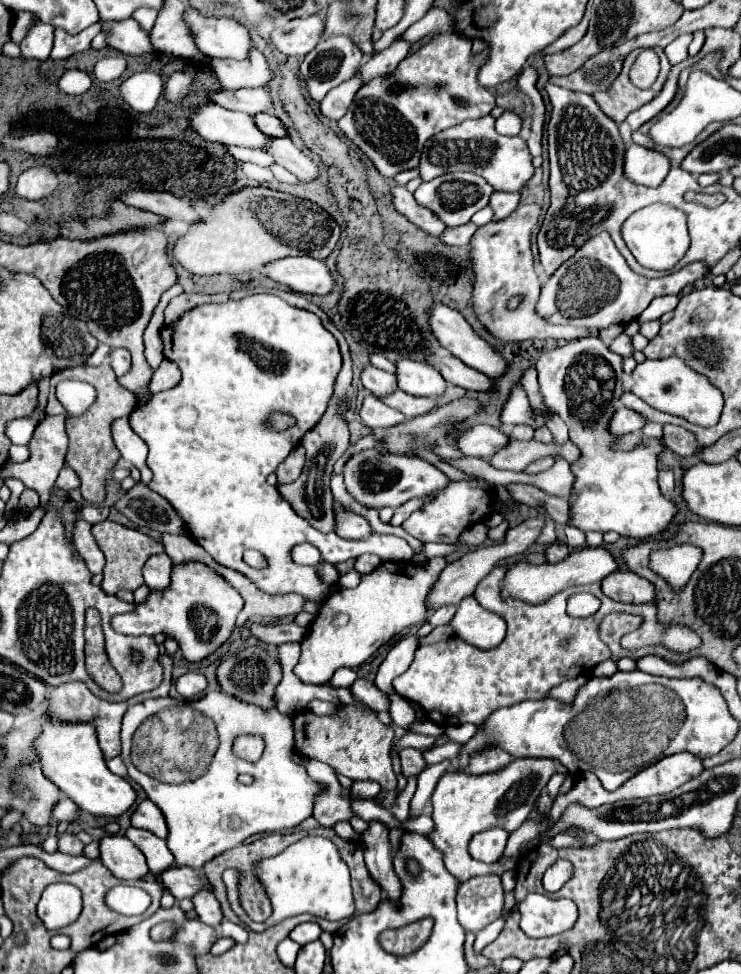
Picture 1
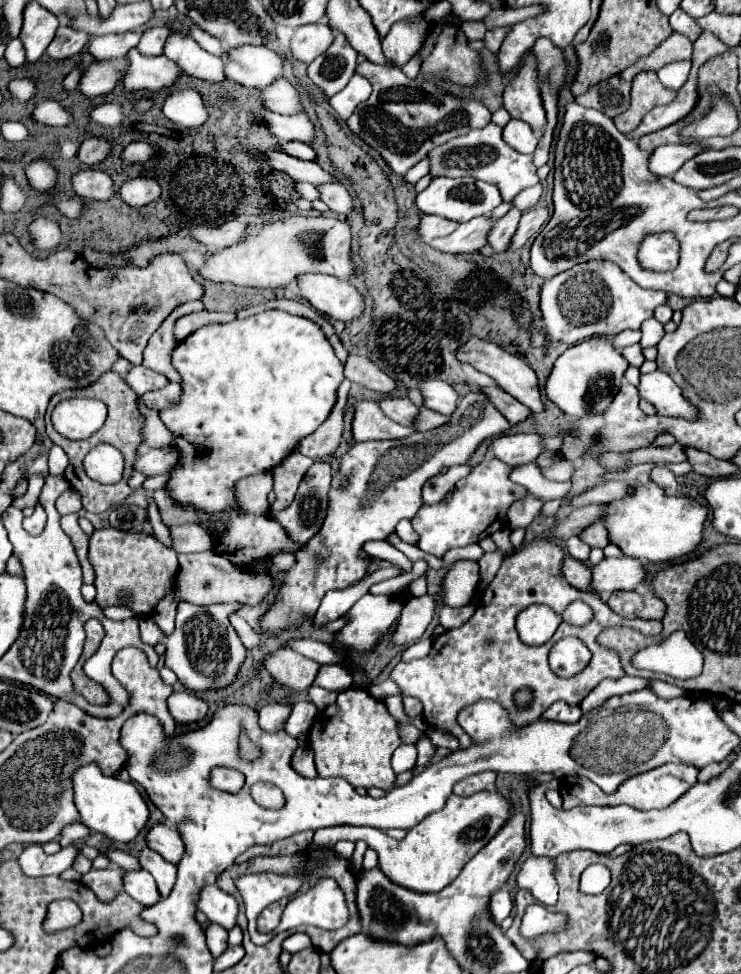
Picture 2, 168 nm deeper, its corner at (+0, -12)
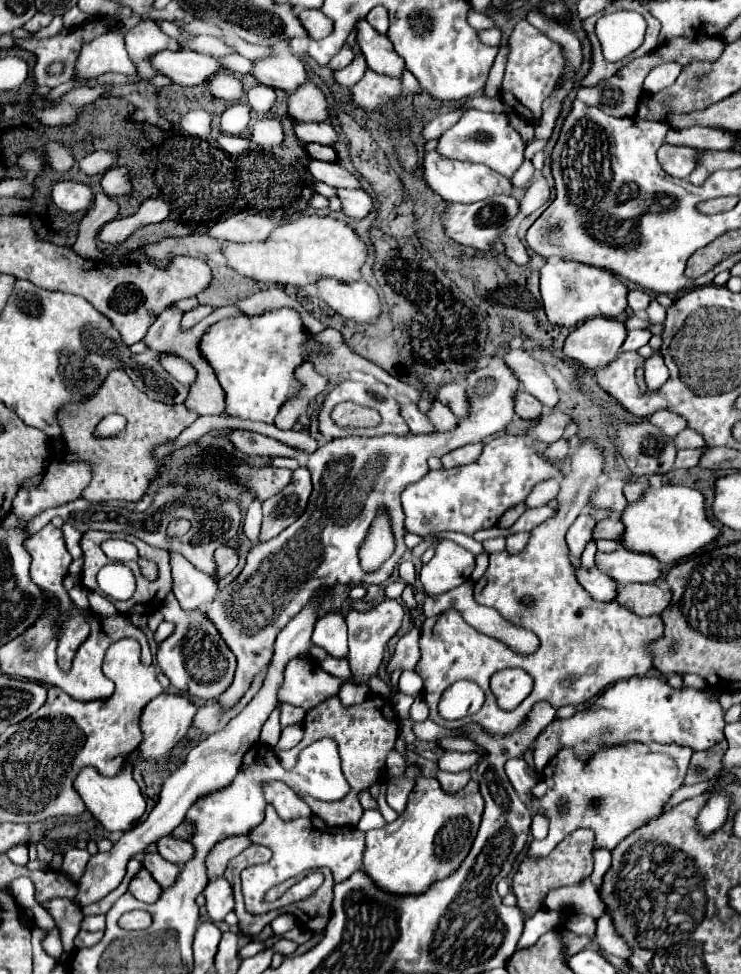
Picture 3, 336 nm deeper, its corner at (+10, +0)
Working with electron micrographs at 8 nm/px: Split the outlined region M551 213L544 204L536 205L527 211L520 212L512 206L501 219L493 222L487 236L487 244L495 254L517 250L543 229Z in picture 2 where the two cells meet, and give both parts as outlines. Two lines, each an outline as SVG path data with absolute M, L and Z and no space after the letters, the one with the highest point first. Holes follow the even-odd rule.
M544 204L536 205L522 212L519 225L511 237L509 250L517 250L532 237L543 229L551 213Z
M512 206L504 217L493 222L493 226L487 236L487 244L492 247L495 254L509 252L511 237L516 232L521 215L522 212Z

